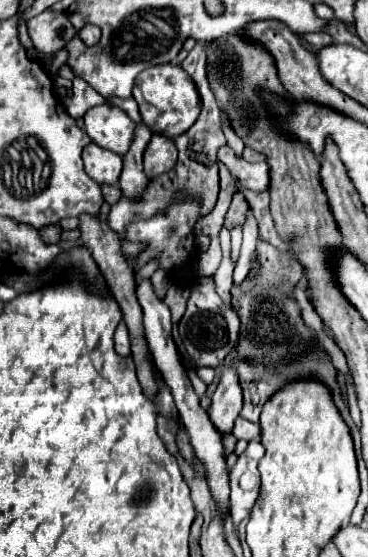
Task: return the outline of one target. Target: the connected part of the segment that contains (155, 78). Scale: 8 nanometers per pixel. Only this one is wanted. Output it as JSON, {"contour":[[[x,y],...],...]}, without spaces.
{"contour":[[[173,63],[149,67],[141,75],[137,75],[135,87],[133,87],[133,97],[139,105],[143,123],[153,133],[159,133],[159,135],[165,135],[171,139],[185,133],[197,121],[199,111],[201,111],[199,93],[195,89],[193,79],[189,79],[189,75],[185,75],[185,71],[181,71],[181,67],[173,65]]]}

